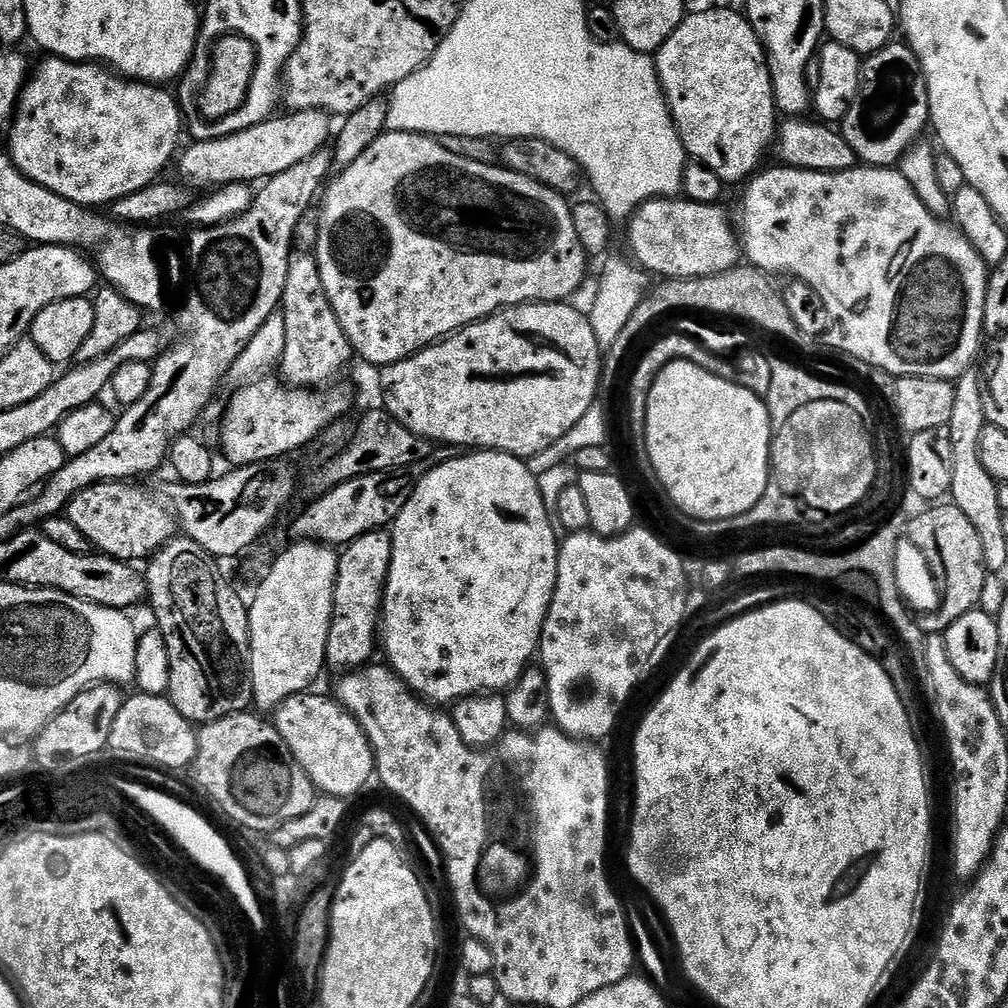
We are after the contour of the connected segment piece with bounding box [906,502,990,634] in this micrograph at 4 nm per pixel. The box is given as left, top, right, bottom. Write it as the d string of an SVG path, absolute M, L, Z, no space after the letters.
M940 502L925 508L928 508L925 512L907 521L906 536L925 555L940 592L940 605L936 612L917 615L916 625L925 634L942 634L954 622L958 622L962 614L979 609L982 586L986 586L990 573L982 558L982 542L978 539L978 530L974 530L970 518L966 518L966 514L962 514L962 510L958 510L951 502Z

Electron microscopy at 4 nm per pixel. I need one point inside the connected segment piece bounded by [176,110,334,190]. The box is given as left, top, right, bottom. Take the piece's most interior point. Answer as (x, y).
(266, 150)

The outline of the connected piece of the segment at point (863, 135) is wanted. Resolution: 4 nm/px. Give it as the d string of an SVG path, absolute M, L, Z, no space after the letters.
M893 42L863 61L860 69L860 89L842 122L842 135L854 150L857 161L874 168L899 165L906 150L921 139L929 127L928 87L922 66L907 42Z

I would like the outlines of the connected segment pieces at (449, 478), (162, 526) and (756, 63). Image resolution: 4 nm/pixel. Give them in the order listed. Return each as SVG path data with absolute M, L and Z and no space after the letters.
M472 450L467 454L461 454L458 458L442 462L438 466L434 466L434 470L430 470L430 474L426 474L420 479L418 486L414 490L414 494L410 494L410 502L406 502L406 506L402 506L398 518L392 521L390 531L392 534L392 561L390 562L390 570L388 571L388 580L384 583L384 606L382 609L382 652L384 648L385 654L388 655L388 660L386 659L387 667L400 675L401 682L407 686L411 692L416 693L421 700L433 706L452 706L459 701L468 699L469 696L500 694L511 688L512 685L518 682L518 678L522 673L533 663L534 657L537 655L540 646L540 635L542 634L544 623L546 622L546 614L550 610L550 602L554 598L556 579L558 578L558 558L560 557L558 536L556 540L558 528L554 523L553 513L546 506L546 502L542 498L542 490L536 481L536 476L530 474L527 463L525 463L521 457L491 450Z
M127 481L92 484L74 496L65 515L103 555L125 562L149 559L151 554L175 539L178 525L171 511L150 498L138 485Z
M708 8L705 12L689 11L685 15L684 20L678 26L678 30L674 30L674 34L670 34L670 38L666 38L666 42L660 48L659 52L654 56L656 62L656 73L660 75L660 85L664 91L664 97L668 103L668 108L672 112L672 121L676 124L676 129L680 135L680 141L684 143L685 153L693 160L701 160L706 166L710 166L710 170L714 170L714 174L718 174L718 178L722 178L725 185L732 184L743 185L749 178L757 175L761 171L760 163L764 160L764 155L776 143L778 135L778 109L776 99L774 98L774 90L772 89L772 79L770 78L770 70L768 69L768 54L764 50L764 43L760 40L760 36L752 29L752 23L748 21L747 15L743 11L735 12L732 8Z

